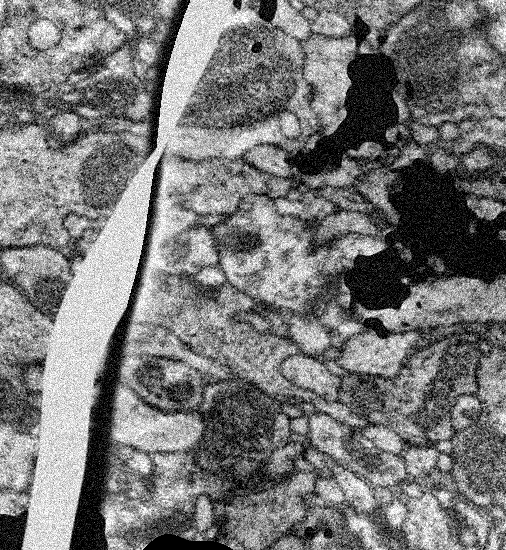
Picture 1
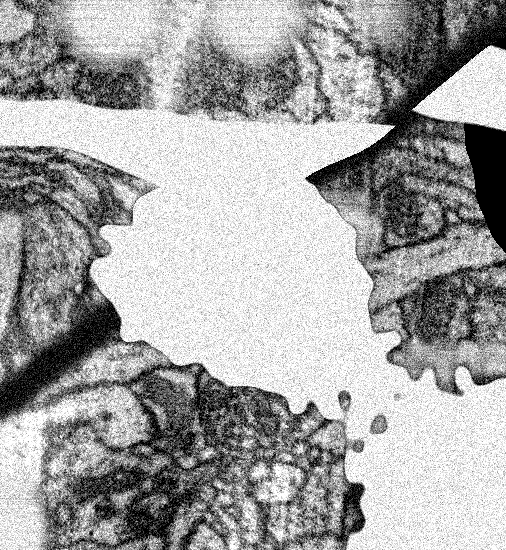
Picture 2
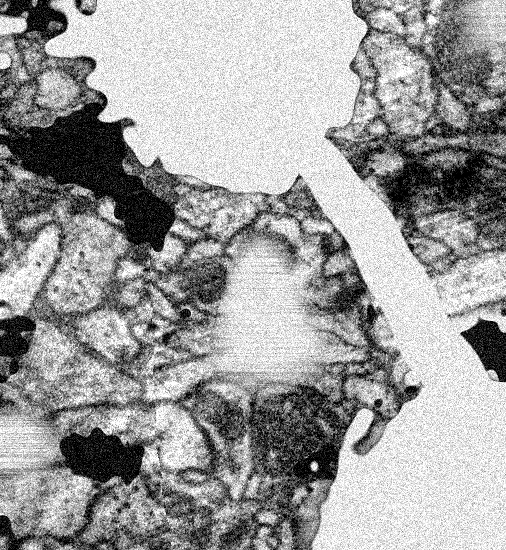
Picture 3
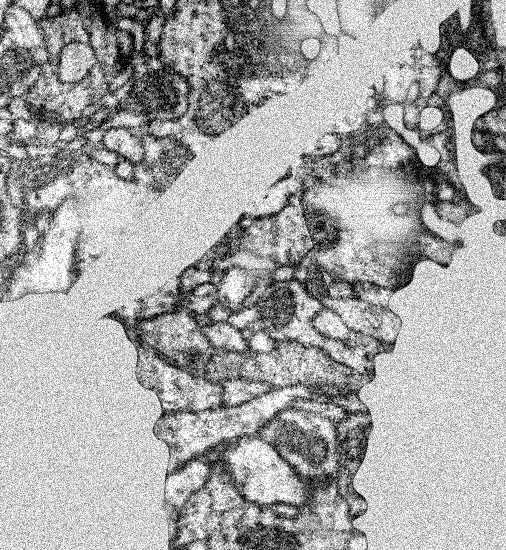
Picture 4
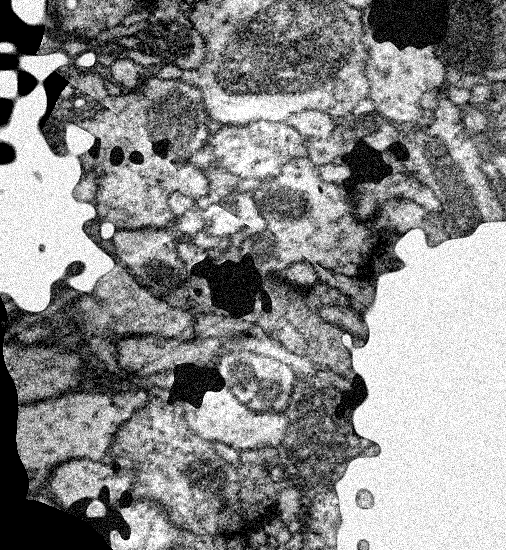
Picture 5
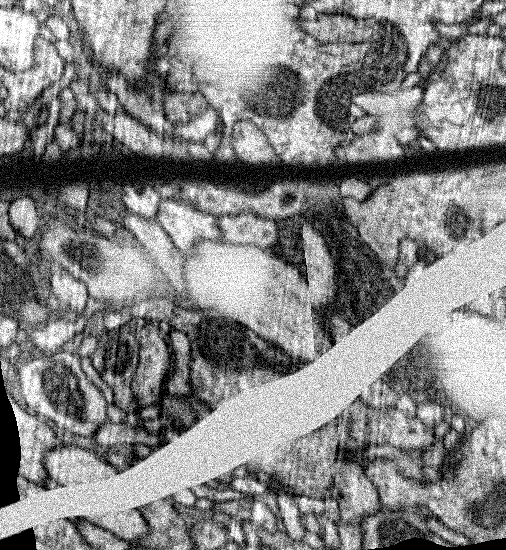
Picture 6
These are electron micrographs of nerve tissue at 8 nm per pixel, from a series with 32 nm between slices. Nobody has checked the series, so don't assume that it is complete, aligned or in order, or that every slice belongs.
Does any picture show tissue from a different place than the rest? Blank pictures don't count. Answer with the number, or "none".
6

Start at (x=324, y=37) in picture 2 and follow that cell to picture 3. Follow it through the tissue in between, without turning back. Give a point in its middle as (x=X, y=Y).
(x=406, y=91)

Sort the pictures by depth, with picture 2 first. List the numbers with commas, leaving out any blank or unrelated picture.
2, 3, 4, 5, 1

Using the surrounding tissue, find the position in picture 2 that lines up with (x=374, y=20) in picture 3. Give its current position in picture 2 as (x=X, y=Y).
(x=311, y=13)

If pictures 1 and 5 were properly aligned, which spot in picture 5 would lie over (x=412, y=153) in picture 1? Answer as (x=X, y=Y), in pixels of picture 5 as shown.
(x=446, y=115)

